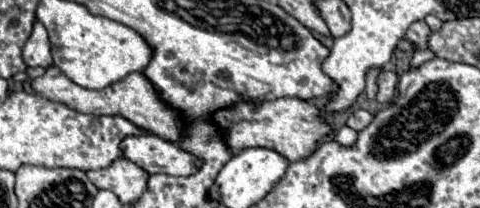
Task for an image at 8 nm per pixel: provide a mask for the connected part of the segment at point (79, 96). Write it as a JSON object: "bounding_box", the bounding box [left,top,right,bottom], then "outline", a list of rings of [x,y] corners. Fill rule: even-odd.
{"bounding_box":[31,67,181,143],"outline":[[[49,67],[45,71],[45,75],[37,77],[31,81],[31,87],[37,95],[55,101],[55,103],[63,103],[79,113],[91,113],[91,115],[121,115],[125,119],[129,119],[133,125],[165,139],[171,143],[179,143],[181,137],[181,123],[179,123],[179,113],[175,109],[171,109],[167,103],[163,103],[157,95],[157,91],[153,89],[153,85],[149,83],[149,79],[143,73],[129,73],[125,79],[101,89],[101,91],[93,91],[93,89],[85,89],[79,87],[77,83],[73,83],[69,77],[65,77],[57,67]]]}

